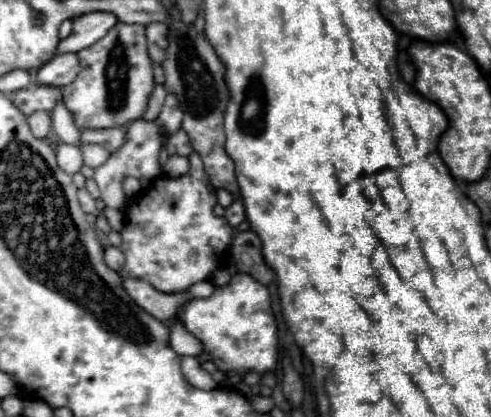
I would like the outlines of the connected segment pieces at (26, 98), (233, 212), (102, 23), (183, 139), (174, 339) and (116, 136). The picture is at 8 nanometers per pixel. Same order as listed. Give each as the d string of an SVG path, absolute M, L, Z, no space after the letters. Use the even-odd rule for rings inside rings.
M34 84L32 88L22 88L22 90L14 92L10 98L12 98L14 106L18 106L18 110L22 110L24 116L30 116L36 110L52 112L54 106L62 100L62 88Z
M234 200L228 208L226 208L226 220L230 222L230 226L232 228L238 228L238 224L240 222L244 222L244 218L246 218L246 212L244 212L244 204L240 202L240 200Z
M92 12L92 14L84 14L84 16L74 18L74 30L72 30L72 34L68 38L62 38L58 42L56 54L78 52L78 50L84 50L86 46L92 46L116 22L118 22L116 16L114 14L108 14L108 12Z
M178 130L174 136L170 136L168 142L166 142L166 150L168 150L170 156L172 156L172 154L190 156L190 154L192 154L192 144L190 144L186 132L184 132L184 130Z
M178 322L168 324L170 328L170 346L180 354L180 356L202 356L204 346L202 342L198 342L198 338L194 338L192 334L188 334Z
M110 128L110 130L80 130L82 144L100 144L108 152L116 152L124 144L126 128Z

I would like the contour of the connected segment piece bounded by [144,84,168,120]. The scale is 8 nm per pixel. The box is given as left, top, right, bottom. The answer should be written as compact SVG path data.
M156 84L156 86L154 86L154 90L152 90L150 98L148 98L148 108L146 108L146 112L144 112L144 118L146 118L146 120L154 120L154 118L158 116L166 94L168 94L168 92L166 92L166 88L164 88L162 84Z

